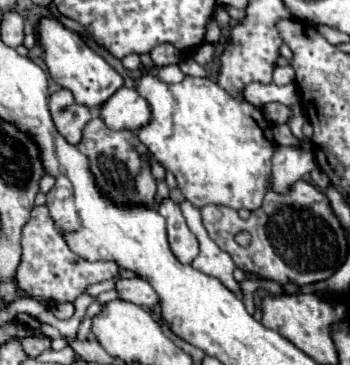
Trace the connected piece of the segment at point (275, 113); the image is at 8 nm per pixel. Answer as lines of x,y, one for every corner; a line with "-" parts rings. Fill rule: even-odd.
272,102
272,104
264,106
264,116
266,116
266,120
270,120
274,124
288,124
292,118
292,112
288,106

